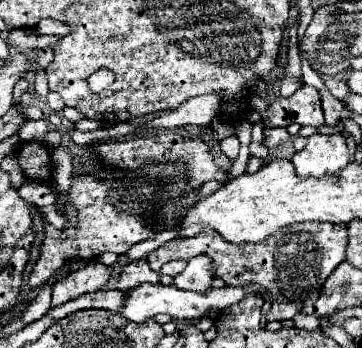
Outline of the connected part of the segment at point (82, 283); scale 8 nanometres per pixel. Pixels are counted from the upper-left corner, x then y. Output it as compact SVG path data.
M93 260L89 266L67 274L53 286L53 304L65 304L77 296L83 296L87 292L101 290L111 276L111 266L103 266L97 260Z

